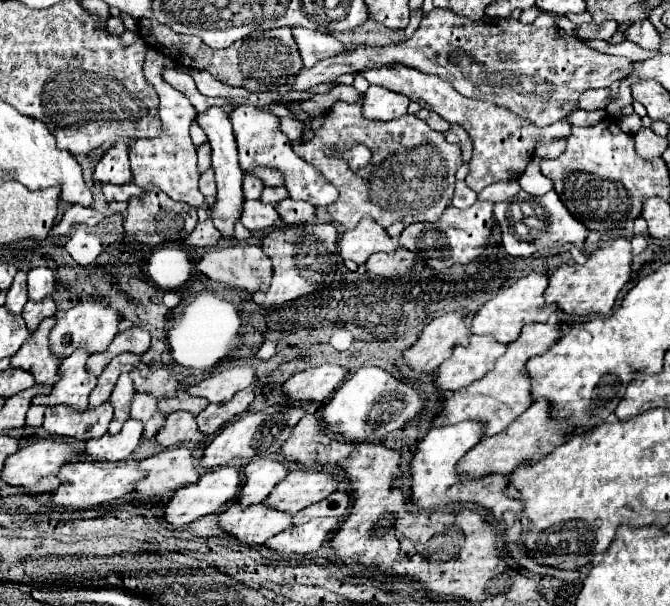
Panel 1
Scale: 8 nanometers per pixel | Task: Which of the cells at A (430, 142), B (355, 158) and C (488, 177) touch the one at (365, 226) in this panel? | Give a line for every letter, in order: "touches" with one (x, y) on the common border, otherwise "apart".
A: touches (372, 219)
B: apart
C: apart

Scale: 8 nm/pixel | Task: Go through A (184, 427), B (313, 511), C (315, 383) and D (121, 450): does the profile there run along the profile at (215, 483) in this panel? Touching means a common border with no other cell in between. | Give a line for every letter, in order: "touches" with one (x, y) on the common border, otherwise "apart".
A: apart
B: apart
C: apart
D: apart

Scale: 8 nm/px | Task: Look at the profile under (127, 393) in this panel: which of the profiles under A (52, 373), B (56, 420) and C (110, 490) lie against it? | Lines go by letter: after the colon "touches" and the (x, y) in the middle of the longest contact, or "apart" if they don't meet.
A: apart
B: touches (112, 415)
C: apart

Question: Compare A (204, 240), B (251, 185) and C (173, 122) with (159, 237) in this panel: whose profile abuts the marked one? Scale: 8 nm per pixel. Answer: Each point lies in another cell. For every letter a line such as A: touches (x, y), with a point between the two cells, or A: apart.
A: touches (189, 233)
B: apart
C: touches (172, 199)

